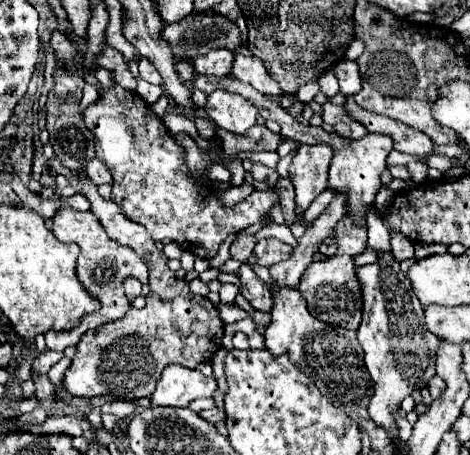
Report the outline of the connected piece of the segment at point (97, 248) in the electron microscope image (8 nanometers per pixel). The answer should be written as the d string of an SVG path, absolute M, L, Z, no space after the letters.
M60 207L52 219L52 233L62 243L78 243L80 257L76 261L76 275L78 275L80 283L86 287L86 291L100 301L100 309L90 315L84 315L82 323L78 323L78 327L72 327L70 331L48 331L46 333L46 347L62 353L66 347L76 345L78 339L82 337L82 333L86 333L86 329L120 319L130 309L130 301L126 299L122 281L132 275L132 277L140 279L140 283L148 283L148 269L142 263L142 259L136 255L136 251L130 251L130 247L116 243L114 239L110 239L104 233L98 217L92 211L76 211L70 207Z

